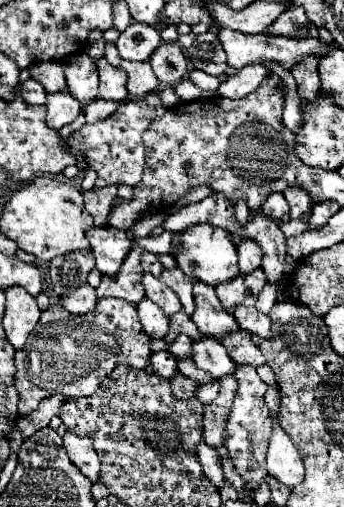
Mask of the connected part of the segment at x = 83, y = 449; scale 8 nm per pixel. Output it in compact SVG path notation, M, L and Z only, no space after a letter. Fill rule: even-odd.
M66 431L64 435L64 449L70 457L70 461L94 483L98 481L98 471L100 471L100 459L94 451L94 445L88 439L82 439L74 435L72 431Z

